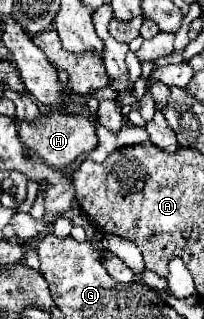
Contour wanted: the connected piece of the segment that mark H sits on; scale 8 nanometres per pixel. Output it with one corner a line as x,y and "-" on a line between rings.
59,112
43,114
39,128
33,128
27,122
23,122
19,128
19,138
33,156
39,156
45,164
53,166
55,170
65,170
69,164
75,162
75,158
79,154
87,154
97,148
93,120
89,120
85,116
69,116
69,114
59,114

